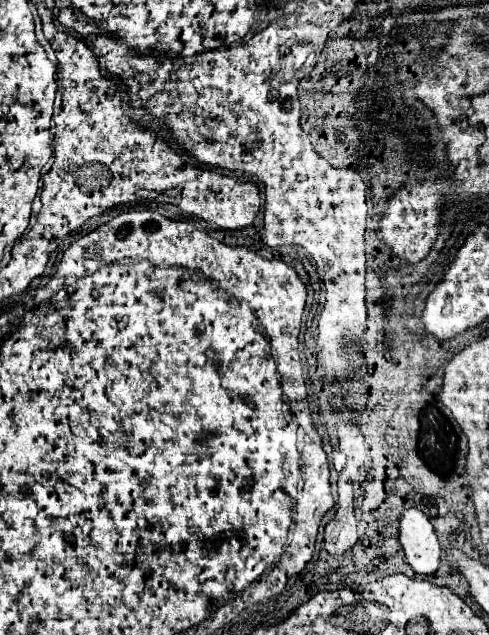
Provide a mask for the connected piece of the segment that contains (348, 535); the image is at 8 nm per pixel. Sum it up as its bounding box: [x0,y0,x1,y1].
[325,501,357,555]

